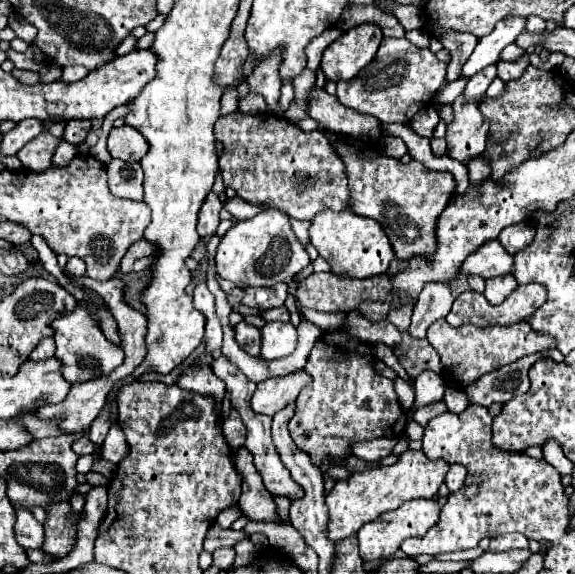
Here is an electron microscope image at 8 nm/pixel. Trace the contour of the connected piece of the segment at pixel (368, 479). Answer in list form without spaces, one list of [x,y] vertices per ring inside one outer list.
[[[406,450],[392,466],[376,466],[366,472],[354,472],[346,480],[338,480],[332,492],[326,496],[326,506],[330,510],[330,540],[340,542],[348,536],[354,536],[362,524],[372,522],[386,510],[398,508],[406,500],[434,498],[444,482],[448,468],[450,464],[446,460],[430,460],[422,450]]]

